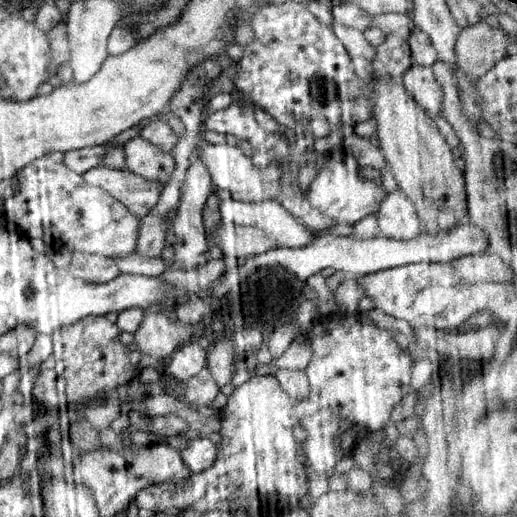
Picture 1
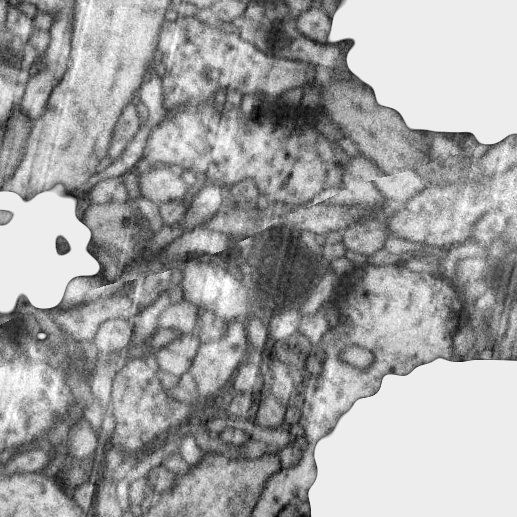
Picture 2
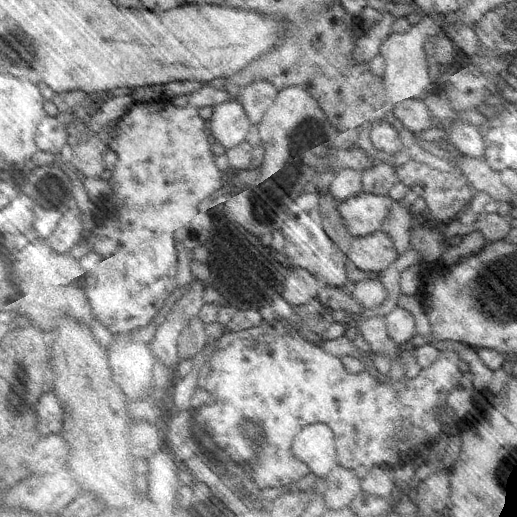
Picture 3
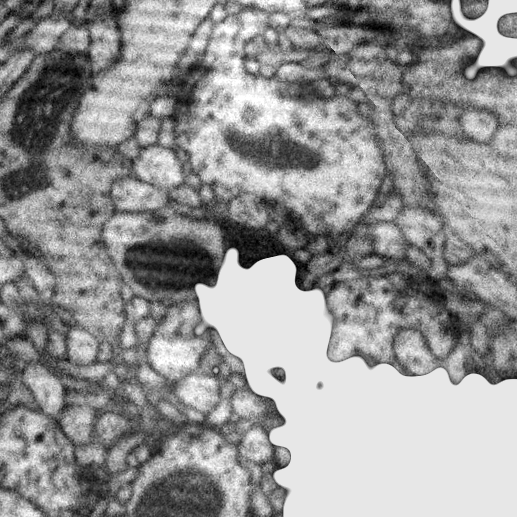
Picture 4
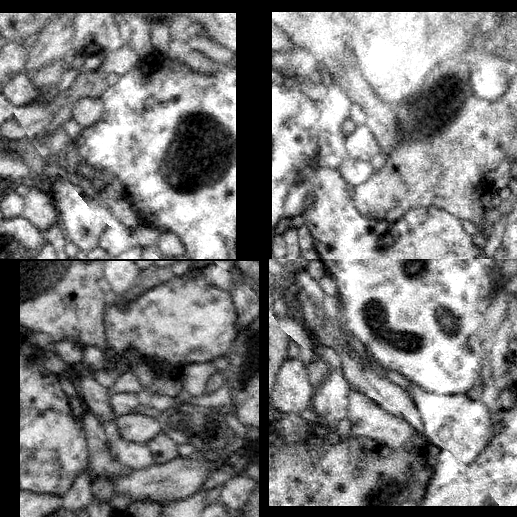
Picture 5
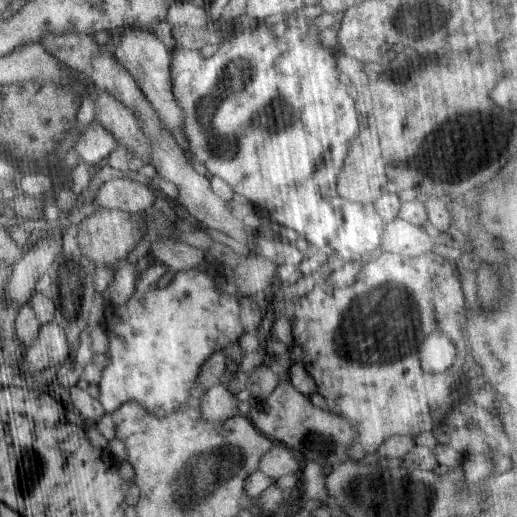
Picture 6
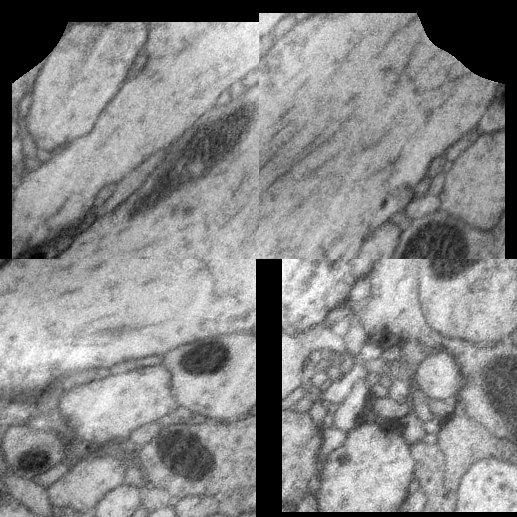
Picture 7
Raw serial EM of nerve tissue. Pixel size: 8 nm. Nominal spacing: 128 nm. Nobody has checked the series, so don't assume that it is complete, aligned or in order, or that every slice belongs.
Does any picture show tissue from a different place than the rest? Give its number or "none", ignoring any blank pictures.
7

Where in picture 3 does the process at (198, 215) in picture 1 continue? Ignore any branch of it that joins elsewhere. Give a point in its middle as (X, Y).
(306, 246)

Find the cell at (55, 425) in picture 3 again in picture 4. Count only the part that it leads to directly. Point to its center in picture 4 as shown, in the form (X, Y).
(480, 126)

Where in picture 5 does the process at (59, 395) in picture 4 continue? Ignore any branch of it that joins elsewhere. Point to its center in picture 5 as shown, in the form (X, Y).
(133, 455)

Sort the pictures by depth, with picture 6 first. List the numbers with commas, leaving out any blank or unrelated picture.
6, 5, 4, 3, 2, 1

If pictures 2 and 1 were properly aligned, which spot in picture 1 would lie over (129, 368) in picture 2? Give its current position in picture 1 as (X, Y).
(82, 306)

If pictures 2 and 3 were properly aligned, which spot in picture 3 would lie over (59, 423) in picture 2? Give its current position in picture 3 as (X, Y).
(480, 132)

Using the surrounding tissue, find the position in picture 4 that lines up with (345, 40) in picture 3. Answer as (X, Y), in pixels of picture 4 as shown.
(46, 248)

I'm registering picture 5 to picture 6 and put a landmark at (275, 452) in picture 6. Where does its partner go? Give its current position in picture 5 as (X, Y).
(39, 202)

